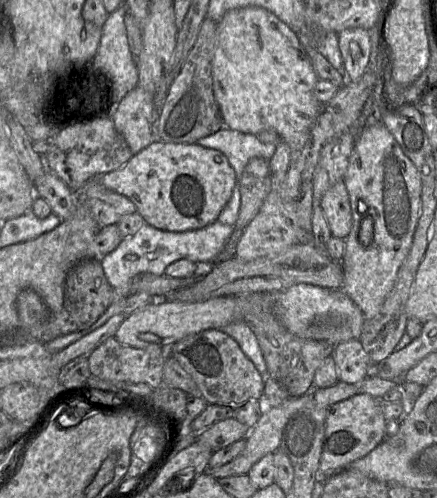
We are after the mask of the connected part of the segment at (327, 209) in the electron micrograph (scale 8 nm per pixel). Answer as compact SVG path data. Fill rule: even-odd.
M339 180L330 187L320 200L331 234L345 239L352 226L350 200L344 180Z

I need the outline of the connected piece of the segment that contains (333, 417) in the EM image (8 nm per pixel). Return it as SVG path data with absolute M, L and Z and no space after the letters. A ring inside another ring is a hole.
M358 393L327 408L325 437L319 464L319 478L326 480L354 461L363 458L382 443L389 434L381 399Z

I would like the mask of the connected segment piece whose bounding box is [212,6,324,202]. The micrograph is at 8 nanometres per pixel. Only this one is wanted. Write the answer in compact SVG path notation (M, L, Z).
M247 6L227 11L217 23L212 79L225 127L254 135L274 129L290 147L291 163L280 195L284 201L295 201L301 184L296 156L324 106L314 95L318 76L298 35L265 8Z

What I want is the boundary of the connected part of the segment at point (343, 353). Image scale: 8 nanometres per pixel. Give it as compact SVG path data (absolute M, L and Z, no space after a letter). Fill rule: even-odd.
M359 339L336 345L331 357L335 361L341 382L358 384L371 374L371 360Z

